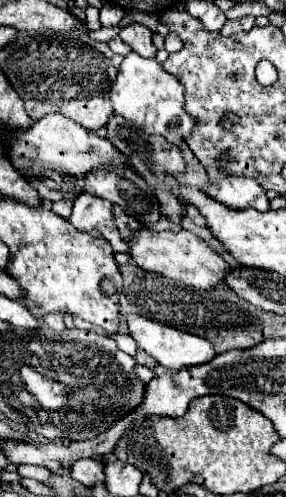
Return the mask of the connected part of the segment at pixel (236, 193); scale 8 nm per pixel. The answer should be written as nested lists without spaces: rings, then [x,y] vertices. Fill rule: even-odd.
[[[221,176],[215,182],[207,182],[203,190],[215,198],[221,200],[225,206],[235,210],[255,208],[259,212],[269,210],[269,198],[265,196],[265,190],[257,184],[257,180],[249,178],[237,178],[237,176]]]

